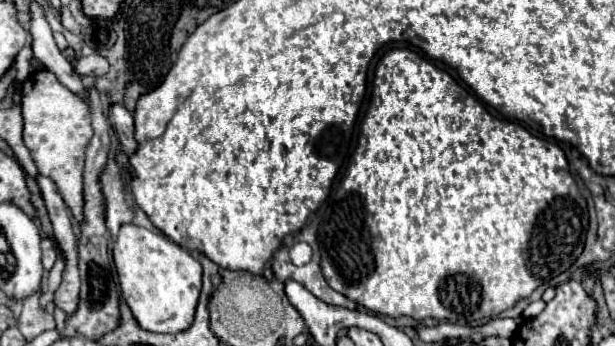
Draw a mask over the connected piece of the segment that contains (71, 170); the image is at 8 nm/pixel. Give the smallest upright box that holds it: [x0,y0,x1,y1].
[21,68,93,222]

